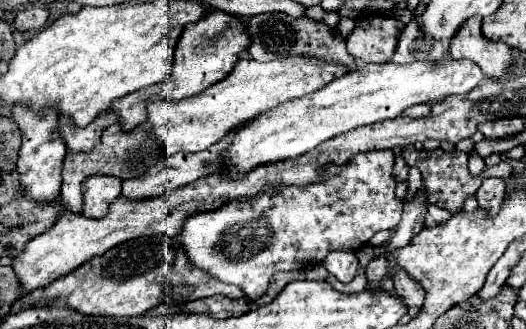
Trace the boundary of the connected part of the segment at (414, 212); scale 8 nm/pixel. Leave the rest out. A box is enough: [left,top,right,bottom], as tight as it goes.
[386,191,426,251]

